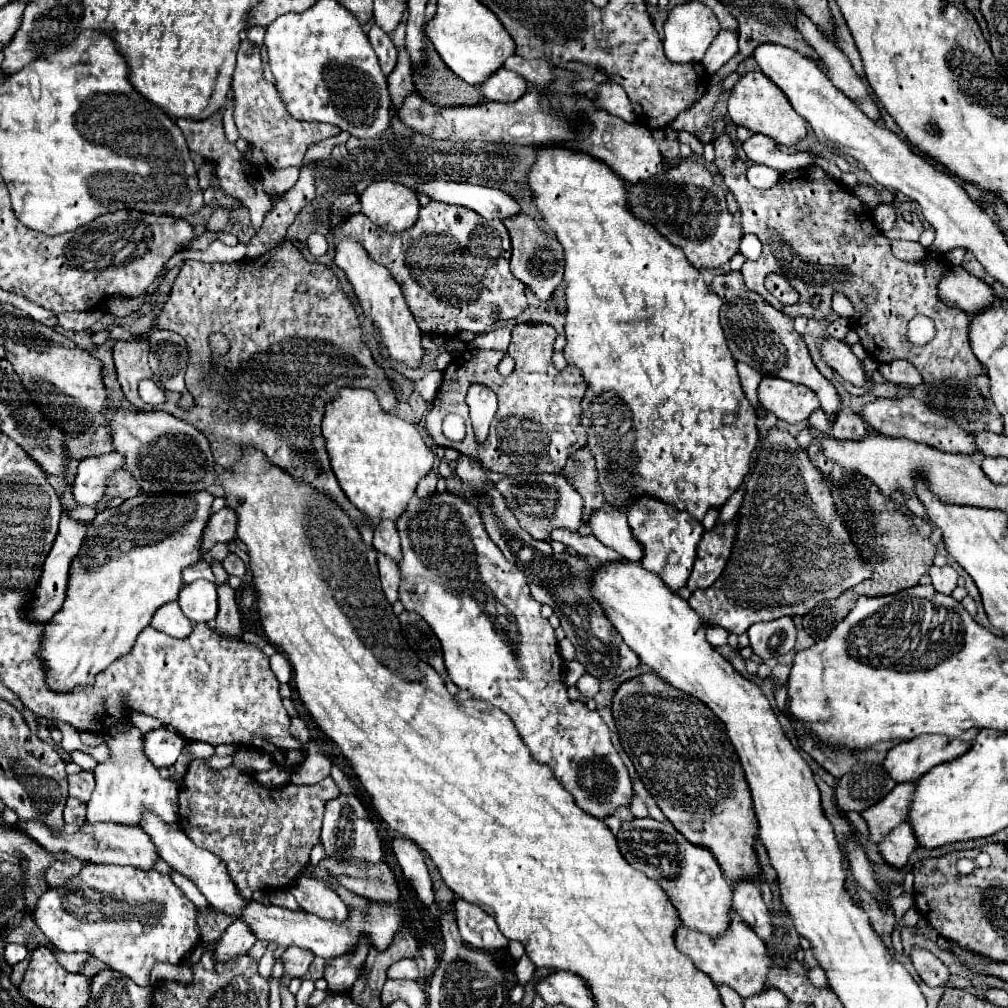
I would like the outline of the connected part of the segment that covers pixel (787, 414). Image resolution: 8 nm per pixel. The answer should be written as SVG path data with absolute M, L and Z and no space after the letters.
M772 376L762 378L758 386L758 400L766 410L776 414L778 420L788 424L804 422L820 408L820 400L816 400L816 394L810 388Z

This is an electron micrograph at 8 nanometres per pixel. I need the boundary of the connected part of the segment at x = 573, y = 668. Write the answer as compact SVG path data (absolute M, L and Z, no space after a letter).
M576 661L567 662L567 666L565 667L564 684L566 687L571 687L577 683L579 678L581 678L585 674L585 668Z

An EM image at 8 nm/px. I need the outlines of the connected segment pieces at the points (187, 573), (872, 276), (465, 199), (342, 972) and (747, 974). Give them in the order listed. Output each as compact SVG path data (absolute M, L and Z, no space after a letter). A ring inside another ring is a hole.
M200 560L200 564L192 564L192 568L184 568L184 584L194 582L194 580L200 580L200 578L214 582L214 574L212 574L208 562Z
M728 134L718 136L718 146L716 146L716 168L720 170L726 186L732 190L736 196L740 210L742 210L742 230L744 234L754 234L762 242L762 254L758 260L746 260L742 266L742 276L748 286L748 290L760 294L768 304L772 304L776 310L784 312L790 318L796 316L808 316L816 320L828 318L832 312L830 302L834 292L842 292L848 296L848 300L854 306L854 332L860 336L860 344L866 348L868 356L872 356L878 364L888 364L892 360L906 360L918 368L918 372L924 376L924 382L934 382L940 378L974 378L984 372L982 364L970 350L970 340L968 340L968 322L970 316L966 312L960 312L958 308L946 306L938 298L938 280L942 274L948 272L950 264L940 256L940 254L928 254L922 262L902 262L894 258L890 250L890 242L878 232L872 220L872 212L864 208L864 204L852 196L848 190L842 188L842 184L834 182L828 178L820 168L816 166L806 166L802 170L788 172L780 178L780 182L770 188L770 190L758 190L748 184L746 180L746 164L734 158L734 144ZM770 274L782 274L800 294L800 300L792 306L784 306L780 300L776 300L768 290L764 288L764 278ZM812 296L820 296L820 306L812 308ZM916 314L926 314L932 318L936 324L936 338L926 346L926 348L914 348L906 340L906 326Z
M428 180L416 186L418 194L428 196L434 202L446 202L470 208L486 220L508 218L520 212L520 204L502 190L466 184L466 182L446 182L446 180Z
M360 946L360 950L352 957L339 956L330 960L330 964L324 970L324 980L328 982L328 990L336 994L350 992L352 984L358 980L360 970L364 966L364 960L368 956L368 946Z
M732 910L728 918L730 918L728 932L724 932L724 936L708 936L704 932L696 932L696 930L680 926L674 932L676 948L682 954L690 956L696 968L700 968L712 982L728 984L742 998L750 998L764 990L764 980L772 960L768 956L766 944L756 936L756 932L752 932L752 928L748 928L748 924L744 924L744 920L740 920L740 916L736 916L736 910Z

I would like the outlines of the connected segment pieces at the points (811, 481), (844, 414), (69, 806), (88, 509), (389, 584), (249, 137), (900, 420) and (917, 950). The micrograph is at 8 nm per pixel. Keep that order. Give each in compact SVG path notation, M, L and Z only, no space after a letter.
M772 426L756 454L756 464L752 476L748 478L744 500L740 506L740 532L736 532L736 540L732 546L732 554L720 578L706 590L692 592L688 604L698 612L706 626L722 626L728 632L744 634L756 622L768 622L782 616L806 616L812 612L818 602L838 598L844 590L854 588L858 582L870 578L872 564L868 564L860 556L860 564L864 568L804 568L804 596L800 600L784 600L784 596L776 596L776 576L772 576L772 568L776 568L776 540L772 536L780 536L784 532L784 520L776 516L776 512L784 512L784 504L776 500L776 480L784 480L784 472L780 468L792 468L796 472L796 480L804 484L804 552L808 552L808 516L816 516L820 520L820 528L828 532L828 536L844 536L844 520L836 510L830 480L822 476L822 472L808 460L804 448L798 446L796 438L778 426Z
M844 406L836 416L832 436L836 436L836 440L862 440L864 436L868 436L868 428L866 422L856 412Z
M68 798L66 806L64 806L64 820L66 820L66 824L82 826L86 822L86 804L80 802L78 798Z
M95 505L69 508L69 514L73 519L84 522L91 522L98 512Z
M380 554L378 556L378 568L380 568L380 580L382 580L382 590L388 598L388 602L396 602L398 600L398 584L400 584L400 572L398 572L398 564L388 560L388 556Z
M242 40L238 50L238 62L232 78L234 88L234 120L240 132L240 138L244 138L250 146L264 150L266 160L272 168L288 168L288 166L302 166L304 154L310 144L332 138L340 134L340 128L334 124L324 122L300 122L290 116L290 112L284 108L280 94L276 94L276 86L264 80L262 74L262 58L260 48L248 40Z
M914 396L874 400L864 406L864 420L878 434L884 434L890 438L908 438L908 440L922 442L922 444L928 444L932 448L938 448L938 450L950 452L950 454L964 454L964 456L980 454L980 448L976 448L976 434L974 432L960 428L952 418L930 410L924 402L920 402Z
M914 944L910 952L910 960L916 972L920 974L920 978L926 982L926 986L944 988L948 984L948 976L950 976L948 968L930 950Z

